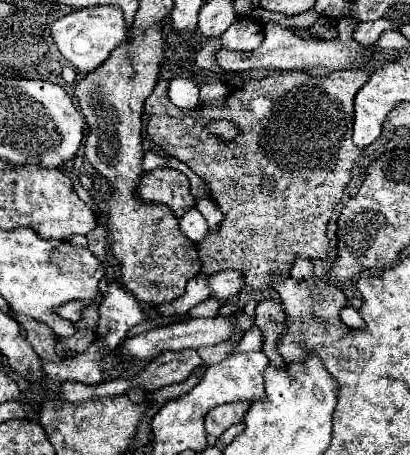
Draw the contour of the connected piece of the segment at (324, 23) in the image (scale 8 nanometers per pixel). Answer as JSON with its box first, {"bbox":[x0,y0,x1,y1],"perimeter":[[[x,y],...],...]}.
{"bbox":[311,19,335,39],"perimeter":[[[319,19],[315,25],[311,25],[311,35],[313,37],[319,37],[319,39],[335,39],[335,37],[331,37],[331,33],[329,33],[329,29],[335,29],[335,23],[331,21],[331,19]]]}

